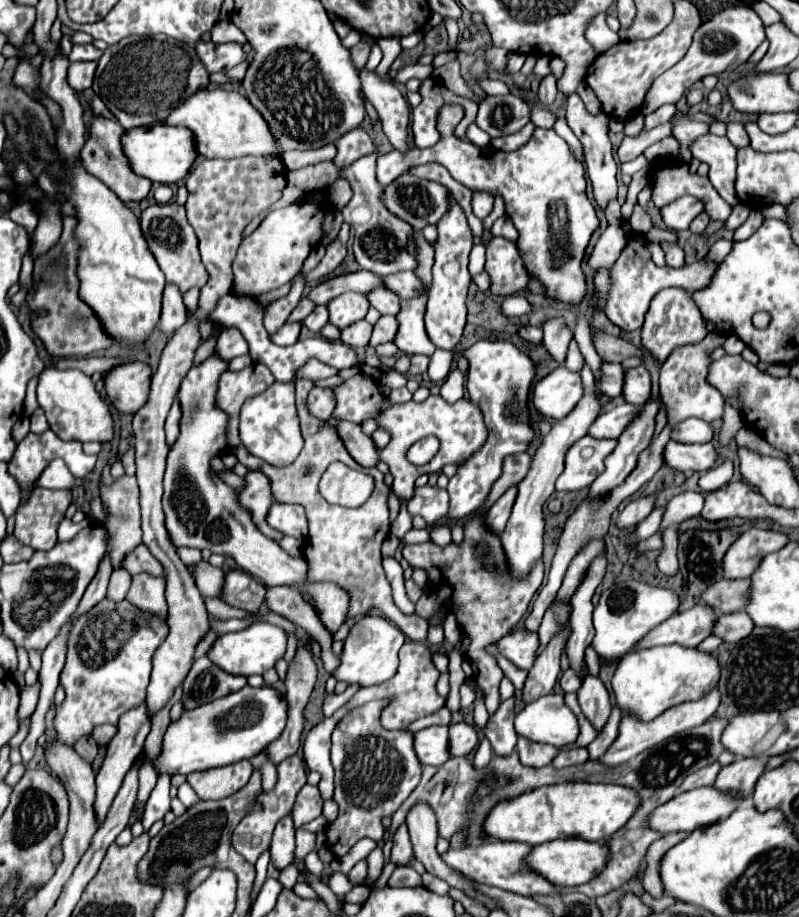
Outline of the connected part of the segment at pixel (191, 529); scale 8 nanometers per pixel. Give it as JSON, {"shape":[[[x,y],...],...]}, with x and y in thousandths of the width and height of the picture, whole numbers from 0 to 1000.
{"shape":[[[262,388],[252,399],[244,399],[229,412],[224,423],[227,436],[227,473],[209,497],[209,513],[204,523],[204,558],[207,576],[214,582],[214,593],[237,598],[259,598],[267,604],[287,606],[309,626],[327,632],[334,641],[362,639],[372,641],[374,648],[384,648],[392,654],[392,663],[412,689],[432,678],[437,667],[437,648],[414,635],[387,635],[384,632],[384,611],[362,606],[344,589],[329,585],[314,569],[314,561],[299,554],[294,532],[284,530],[264,513],[262,502],[274,497],[282,489],[282,465],[284,451],[269,445],[269,423],[274,410],[284,403],[284,395],[274,388]]]}

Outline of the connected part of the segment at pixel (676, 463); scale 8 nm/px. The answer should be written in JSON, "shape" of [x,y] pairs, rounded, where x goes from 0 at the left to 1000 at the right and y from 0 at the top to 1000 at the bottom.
{"shape":[[[840,480],[830,489],[830,506],[840,513],[887,513],[897,502],[892,484],[852,484]]]}

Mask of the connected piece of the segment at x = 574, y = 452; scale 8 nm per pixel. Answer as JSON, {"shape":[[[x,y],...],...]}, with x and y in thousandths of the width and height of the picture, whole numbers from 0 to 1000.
{"shape":[[[730,475],[715,484],[707,497],[707,510],[695,523],[695,534],[715,537],[737,532],[740,526],[755,515],[755,502],[767,493],[770,484],[770,480],[745,480],[740,475]]]}

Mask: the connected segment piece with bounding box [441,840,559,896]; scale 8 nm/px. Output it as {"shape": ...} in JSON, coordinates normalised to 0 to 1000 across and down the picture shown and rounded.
{"shape":[[[610,916],[602,923],[579,923],[579,925],[562,925],[557,931],[552,931],[552,936],[567,944],[569,949],[574,949],[582,957],[594,960],[597,964],[610,964],[610,966],[620,966],[635,973],[645,973],[645,975],[655,975],[655,977],[667,977],[667,975],[695,975],[700,973],[697,966],[687,964],[682,957],[672,955],[670,951],[657,947],[655,933],[660,933],[665,929],[665,923],[660,920],[650,920],[650,918],[631,918]]]}

